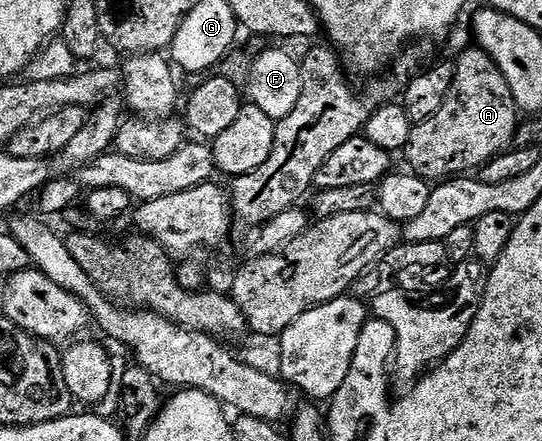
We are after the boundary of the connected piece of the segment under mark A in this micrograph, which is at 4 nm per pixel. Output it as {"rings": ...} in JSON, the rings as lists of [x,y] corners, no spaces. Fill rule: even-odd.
{"rings":[[[471,48],[461,57],[455,58],[454,83],[450,83],[446,103],[442,103],[442,107],[438,107],[438,111],[434,111],[430,119],[426,119],[420,125],[413,125],[410,139],[402,151],[402,157],[408,160],[407,168],[429,183],[439,183],[479,170],[480,166],[485,165],[490,159],[505,152],[513,144],[516,136],[518,99],[510,95],[510,87],[491,55],[482,48]]]}

